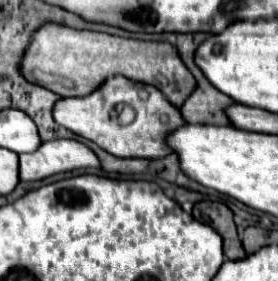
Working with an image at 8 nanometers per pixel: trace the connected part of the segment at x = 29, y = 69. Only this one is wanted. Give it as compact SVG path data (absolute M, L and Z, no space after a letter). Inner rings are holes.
M46 22L32 32L26 56L20 64L20 72L28 82L40 84L62 98L86 96L106 78L116 74L156 86L176 108L180 108L182 100L186 100L186 96L194 90L192 74L186 70L176 50L166 42L126 40L102 32L68 28L56 22Z

